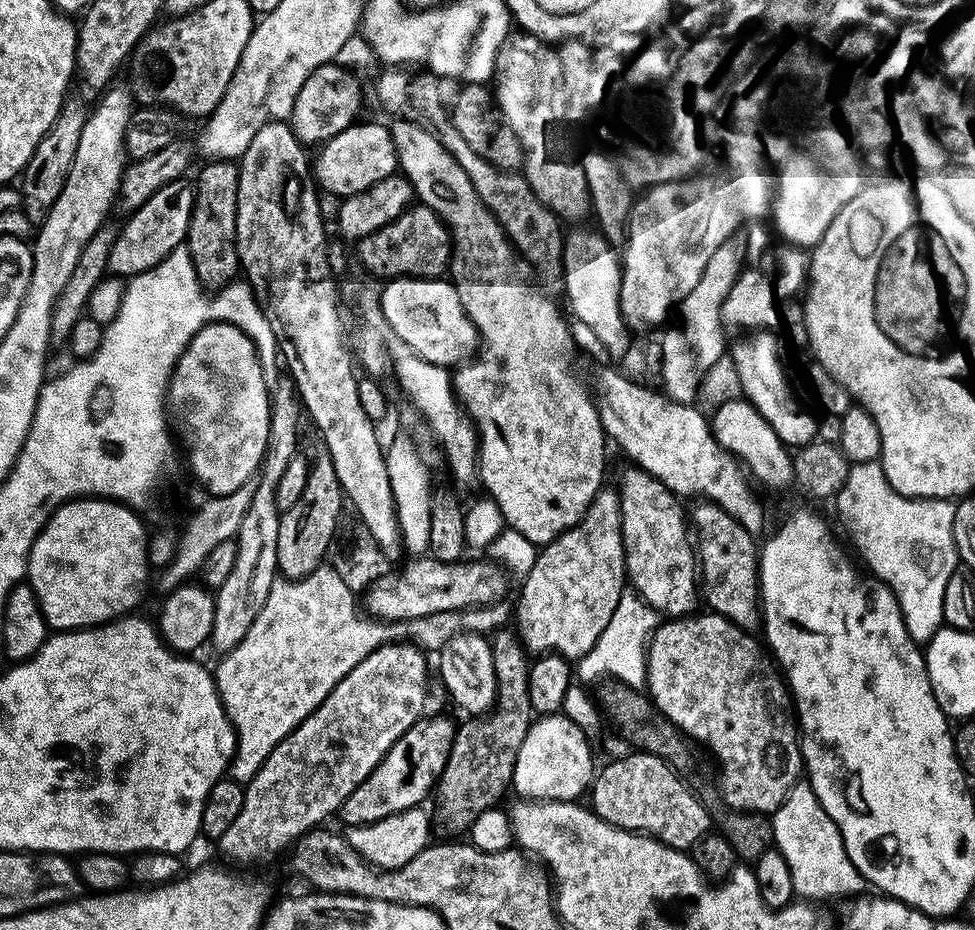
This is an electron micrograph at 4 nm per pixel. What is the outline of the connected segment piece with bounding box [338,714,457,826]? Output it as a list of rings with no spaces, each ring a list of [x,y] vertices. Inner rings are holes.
[[[425,715],[408,730],[392,746],[389,752],[382,758],[380,764],[374,766],[374,770],[365,778],[353,793],[346,798],[341,805],[338,816],[345,820],[345,825],[355,826],[358,824],[373,824],[382,818],[386,818],[395,812],[405,812],[411,808],[421,807],[424,799],[433,795],[440,776],[443,774],[443,767],[446,766],[447,758],[450,756],[451,744],[455,740],[457,725],[448,721],[444,716]]]

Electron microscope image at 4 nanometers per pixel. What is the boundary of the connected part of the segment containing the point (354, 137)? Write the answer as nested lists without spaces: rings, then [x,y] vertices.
[[[354,122],[342,134],[324,141],[314,156],[314,179],[321,189],[333,192],[336,198],[353,196],[397,171],[396,147],[392,129],[385,124]]]

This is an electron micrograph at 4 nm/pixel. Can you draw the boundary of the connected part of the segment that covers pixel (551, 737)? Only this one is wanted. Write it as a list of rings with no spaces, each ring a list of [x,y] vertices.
[[[563,714],[540,716],[533,719],[529,732],[523,739],[522,748],[518,752],[517,762],[514,763],[511,787],[516,790],[516,796],[543,802],[546,800],[581,799],[580,795],[589,791],[594,779],[592,768],[594,753],[583,736],[583,732]]]

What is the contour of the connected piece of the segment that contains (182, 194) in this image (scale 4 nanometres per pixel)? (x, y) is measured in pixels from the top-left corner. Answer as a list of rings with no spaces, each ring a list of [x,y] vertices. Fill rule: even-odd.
[[[177,182],[162,186],[137,212],[131,213],[128,220],[116,234],[116,241],[110,250],[108,272],[121,278],[131,278],[158,266],[174,249],[185,243],[190,214],[194,210],[196,189],[191,183]]]

